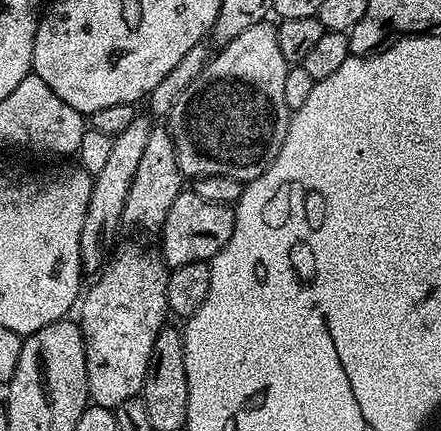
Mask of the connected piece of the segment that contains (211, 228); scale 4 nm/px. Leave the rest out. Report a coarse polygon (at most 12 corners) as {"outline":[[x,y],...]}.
{"outline":[[183,192],[161,225],[165,265],[209,262],[233,210]]}

